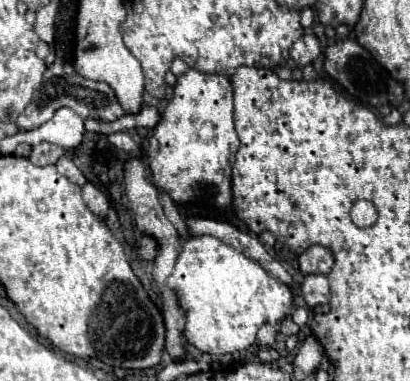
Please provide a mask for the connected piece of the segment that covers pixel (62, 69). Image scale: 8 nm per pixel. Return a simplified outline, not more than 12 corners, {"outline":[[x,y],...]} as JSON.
{"outline":[[66,61],[48,65],[16,125],[46,123],[60,107],[116,121],[118,99],[100,93]]}

